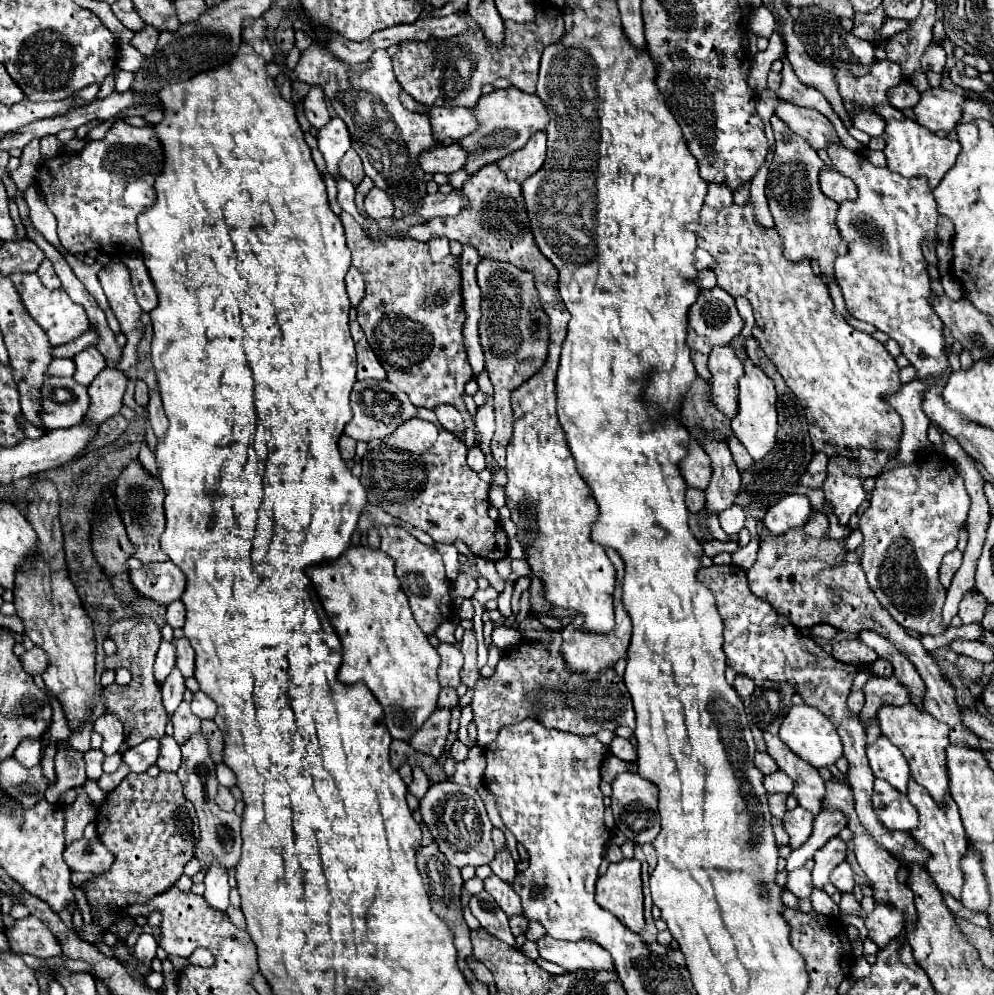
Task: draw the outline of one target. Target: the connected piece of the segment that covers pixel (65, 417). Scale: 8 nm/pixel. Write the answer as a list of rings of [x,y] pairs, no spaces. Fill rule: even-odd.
[[[50,377],[40,391],[44,397],[40,423],[46,431],[78,425],[88,411],[86,387],[76,385],[70,377]]]

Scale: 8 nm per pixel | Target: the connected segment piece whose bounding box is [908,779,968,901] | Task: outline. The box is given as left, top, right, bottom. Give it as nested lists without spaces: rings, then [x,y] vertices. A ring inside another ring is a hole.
[[[910,779],[910,783],[908,783],[908,799],[920,815],[920,823],[916,829],[910,831],[910,835],[916,839],[916,843],[920,843],[930,853],[930,859],[926,861],[926,869],[928,869],[930,877],[936,881],[936,885],[942,893],[948,893],[956,901],[960,901],[962,885],[964,885],[964,871],[962,871],[960,859],[968,851],[968,841],[966,841],[964,827],[960,823],[960,813],[958,813],[956,803],[948,795],[948,807],[940,809],[938,803],[934,803],[934,799],[928,795],[928,791],[924,791],[924,787],[920,787],[914,779]]]

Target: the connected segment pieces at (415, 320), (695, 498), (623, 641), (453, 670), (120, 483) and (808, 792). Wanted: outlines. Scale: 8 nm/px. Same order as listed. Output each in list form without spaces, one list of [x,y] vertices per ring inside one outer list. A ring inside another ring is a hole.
[[[342,213],[342,225],[346,229],[346,245],[352,253],[352,267],[356,267],[362,273],[366,283],[366,295],[360,307],[356,309],[358,323],[364,329],[372,351],[386,369],[388,379],[396,383],[396,387],[400,387],[416,407],[434,409],[440,403],[454,405],[462,413],[465,427],[474,428],[475,443],[480,445],[482,437],[462,399],[464,385],[472,379],[472,369],[466,357],[464,337],[462,337],[462,325],[466,321],[466,313],[462,303],[462,279],[460,279],[458,259],[454,255],[448,255],[442,259],[442,263],[434,263],[430,259],[428,243],[416,239],[380,239],[380,241],[368,239],[362,227],[348,213]]]
[[[688,487],[686,489],[686,507],[690,513],[700,513],[704,509],[704,491],[698,491],[698,489],[692,489]]]
[[[606,549],[610,561],[616,567],[616,591],[614,591],[614,615],[616,615],[616,623],[612,627],[612,631],[608,631],[608,635],[600,635],[600,633],[590,633],[584,631],[584,615],[576,615],[564,629],[562,629],[562,653],[564,659],[568,663],[568,669],[574,673],[586,673],[588,677],[598,675],[604,667],[612,667],[618,659],[626,657],[628,645],[630,645],[630,635],[632,635],[632,623],[630,617],[622,605],[622,579],[624,579],[624,561],[620,559],[620,555],[614,549]]]
[[[440,642],[438,653],[442,657],[442,663],[438,667],[438,679],[440,687],[458,687],[461,682],[460,671],[463,666],[463,655],[459,647],[455,645],[444,645]]]
[[[134,461],[118,477],[114,495],[116,495],[118,513],[126,525],[126,531],[128,531],[128,537],[130,537],[134,549],[136,549],[134,557],[140,559],[142,563],[168,561],[168,555],[164,555],[160,549],[160,535],[164,533],[164,525],[166,525],[166,521],[164,521],[164,489],[162,489],[160,479],[152,477],[148,471],[144,471],[144,467],[138,461]]]
[[[764,733],[768,755],[776,761],[778,769],[790,775],[794,781],[792,795],[796,797],[798,805],[810,811],[814,817],[822,811],[824,803],[824,779],[818,775],[818,769],[810,763],[804,763],[798,755],[794,755],[778,737]]]

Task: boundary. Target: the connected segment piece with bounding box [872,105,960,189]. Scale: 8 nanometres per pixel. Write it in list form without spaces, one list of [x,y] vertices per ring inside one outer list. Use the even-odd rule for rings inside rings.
[[[876,105],[872,111],[886,121],[882,137],[886,141],[884,155],[888,159],[888,169],[894,173],[900,173],[902,177],[926,177],[930,187],[934,189],[942,181],[942,177],[948,173],[948,169],[954,165],[960,153],[960,143],[948,137],[934,135],[932,131],[920,127],[916,121],[908,119],[902,111],[890,105]]]

